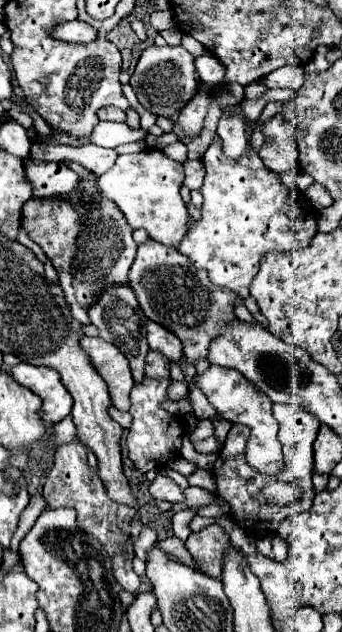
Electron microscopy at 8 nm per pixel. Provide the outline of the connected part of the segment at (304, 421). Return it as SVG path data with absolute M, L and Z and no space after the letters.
M274 404L272 406L272 412L274 412L274 418L278 420L280 424L280 432L278 432L278 440L282 442L282 450L284 450L284 468L282 468L282 474L278 474L276 478L278 480L284 480L284 482L296 482L300 488L302 488L302 502L292 506L290 510L294 512L306 512L312 508L312 502L314 502L314 486L312 486L312 474L314 474L314 452L312 452L312 444L316 440L316 434L318 434L318 428L320 428L320 422L310 416L304 408L300 406L286 406L286 404Z

